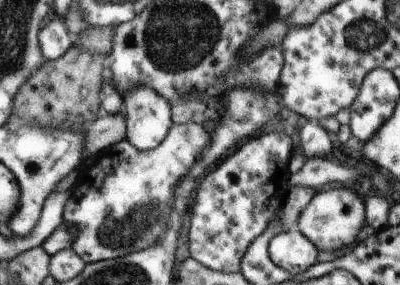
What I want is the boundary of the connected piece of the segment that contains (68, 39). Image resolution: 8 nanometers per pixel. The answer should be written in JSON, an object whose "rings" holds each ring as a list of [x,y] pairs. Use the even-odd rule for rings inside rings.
{"rings":[[[52,16],[40,34],[41,48],[47,61],[63,58],[73,48],[74,35],[65,20]]]}

